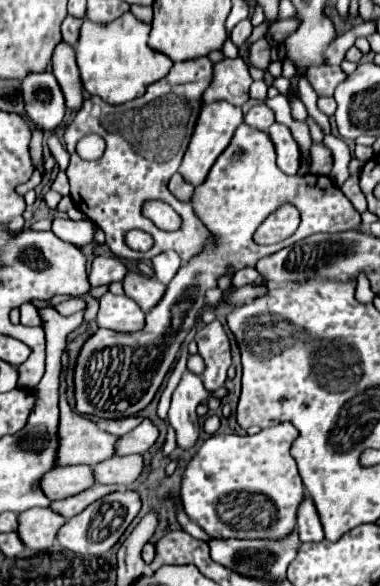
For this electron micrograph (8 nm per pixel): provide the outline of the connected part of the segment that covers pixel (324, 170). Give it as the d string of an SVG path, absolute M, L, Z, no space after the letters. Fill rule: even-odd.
M323 144L311 146L311 156L313 156L313 174L329 174L331 172L331 152Z

